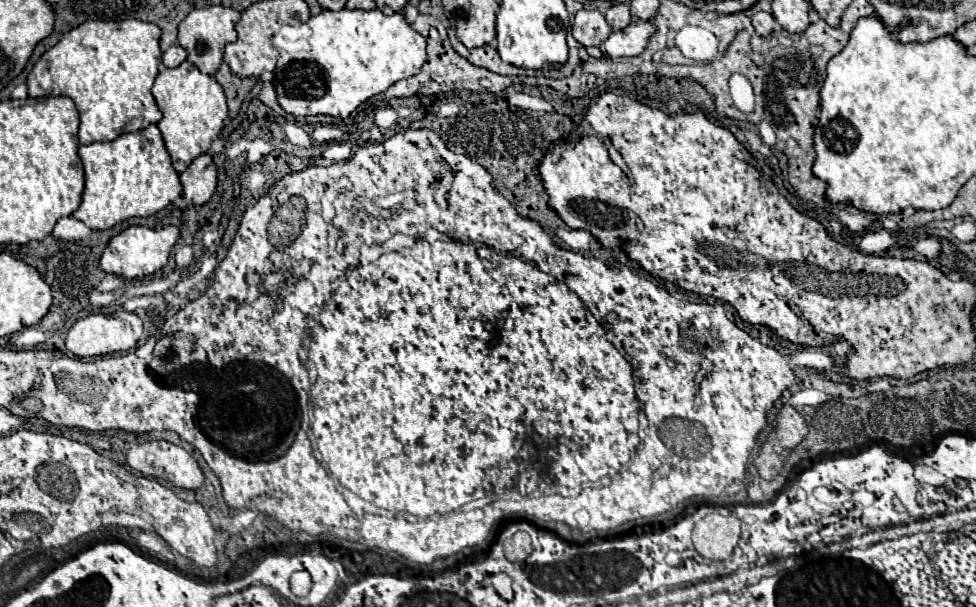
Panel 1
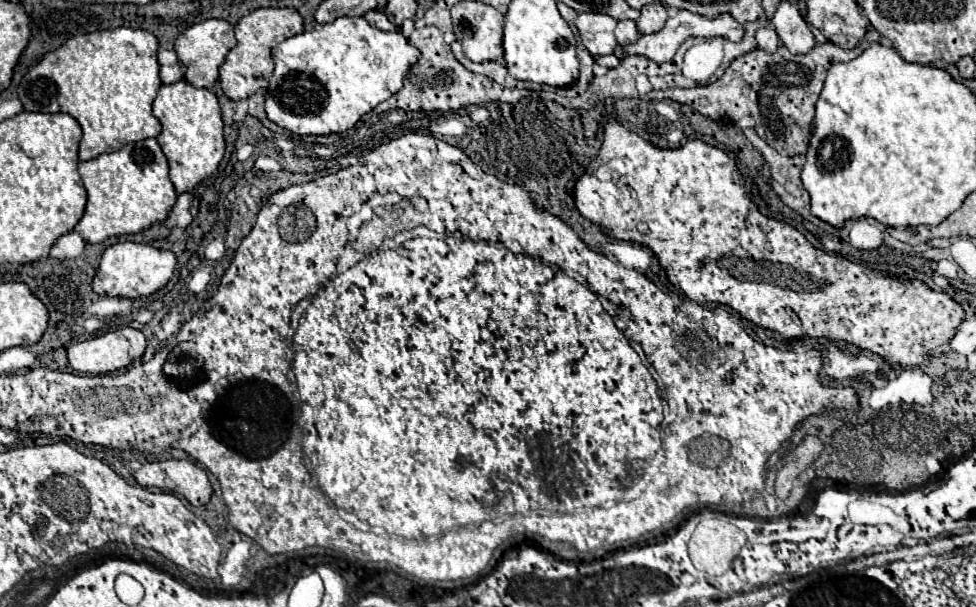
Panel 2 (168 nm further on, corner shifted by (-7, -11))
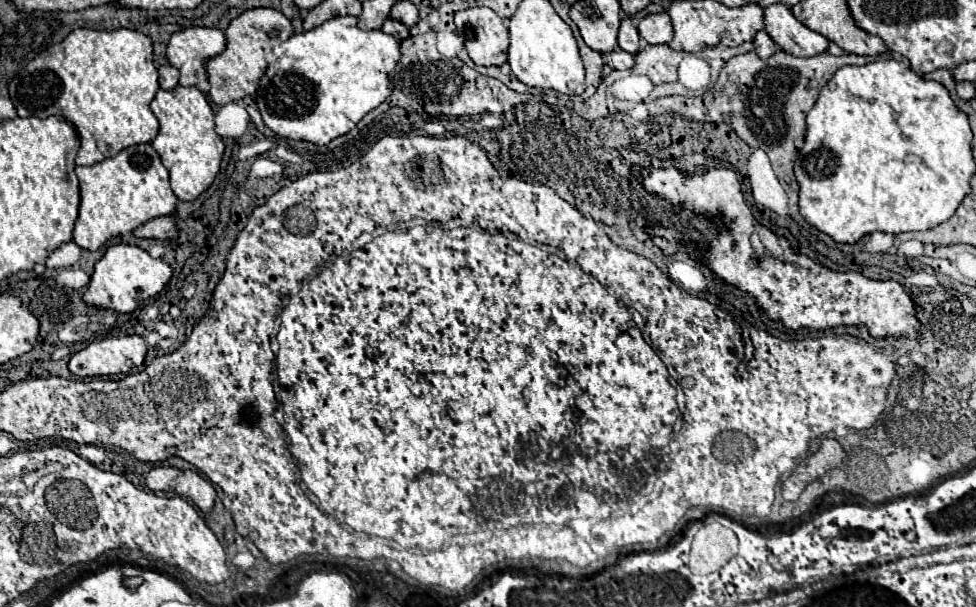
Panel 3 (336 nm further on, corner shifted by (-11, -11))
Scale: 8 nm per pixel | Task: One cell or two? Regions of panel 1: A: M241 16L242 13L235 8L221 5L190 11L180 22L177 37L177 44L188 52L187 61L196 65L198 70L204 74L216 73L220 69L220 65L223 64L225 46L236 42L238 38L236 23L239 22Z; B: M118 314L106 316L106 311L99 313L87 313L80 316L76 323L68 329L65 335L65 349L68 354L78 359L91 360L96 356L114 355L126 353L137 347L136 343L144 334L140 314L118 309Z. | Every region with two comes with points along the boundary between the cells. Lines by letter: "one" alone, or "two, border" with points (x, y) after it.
A: one
B: one

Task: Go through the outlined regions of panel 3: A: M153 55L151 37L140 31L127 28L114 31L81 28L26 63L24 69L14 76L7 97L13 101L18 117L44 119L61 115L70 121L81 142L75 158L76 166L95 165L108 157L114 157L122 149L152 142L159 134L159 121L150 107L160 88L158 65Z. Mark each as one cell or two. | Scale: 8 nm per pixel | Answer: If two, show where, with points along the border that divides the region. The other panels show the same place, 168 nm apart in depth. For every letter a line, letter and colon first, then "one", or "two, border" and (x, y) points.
A: one

